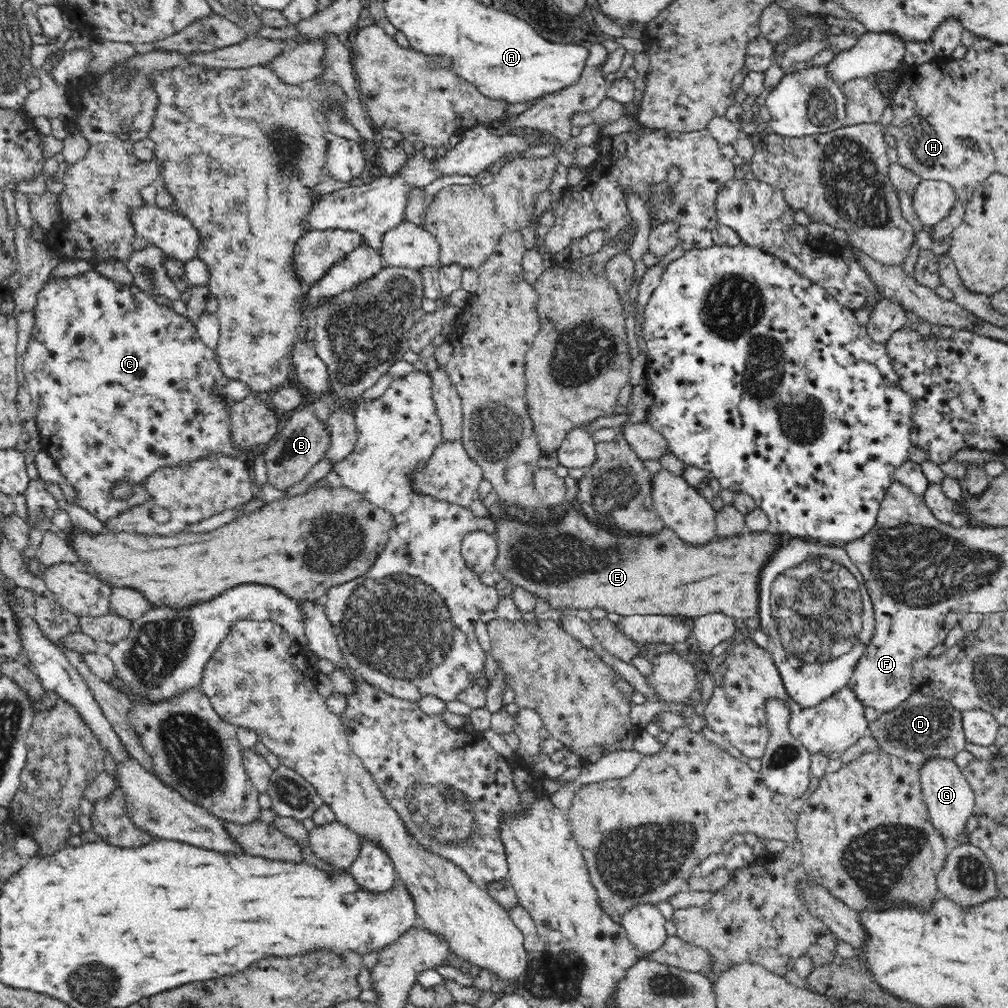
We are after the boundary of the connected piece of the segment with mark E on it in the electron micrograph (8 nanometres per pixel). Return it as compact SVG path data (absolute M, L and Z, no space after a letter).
M572 510L562 517L560 522L555 525L541 524L528 526L514 521L502 521L498 526L497 538L499 553L496 557L493 570L497 571L501 578L509 581L513 587L522 586L529 590L534 597L540 596L544 600L548 600L552 608L571 608L572 611L591 608L604 608L608 612L616 612L622 616L630 615L650 615L650 614L669 614L670 616L685 616L685 618L698 618L714 612L721 612L727 614L732 618L744 619L754 618L759 616L759 582L761 581L762 569L765 569L765 564L773 557L773 554L779 549L781 545L782 535L774 530L764 531L761 533L746 532L730 538L714 539L705 545L692 545L680 538L669 528L664 527L658 534L650 535L626 535L622 531L619 534L605 532L604 529L594 525L592 521L588 521L582 513Z

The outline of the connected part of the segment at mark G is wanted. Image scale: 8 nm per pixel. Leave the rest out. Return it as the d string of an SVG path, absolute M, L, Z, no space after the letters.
M932 759L919 768L919 779L928 818L934 829L950 847L966 843L968 835L966 821L973 814L975 795L961 769L953 759Z

